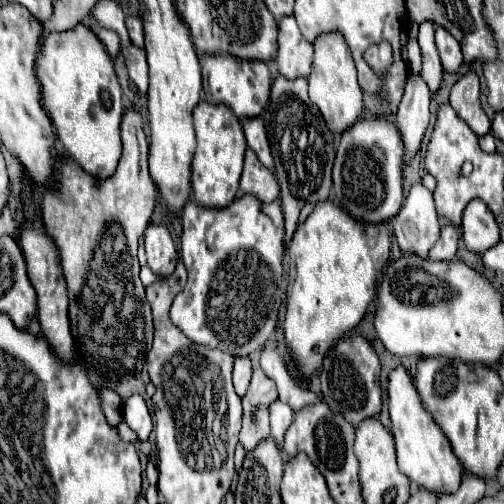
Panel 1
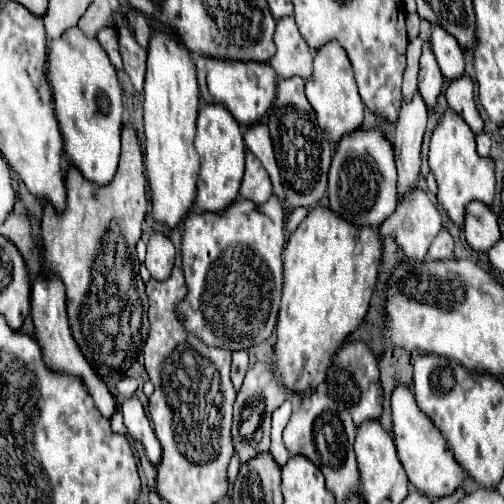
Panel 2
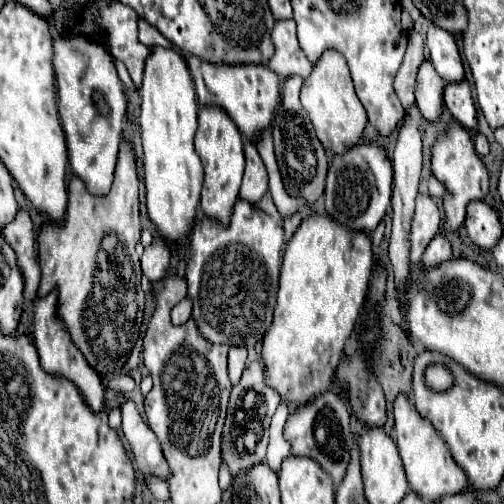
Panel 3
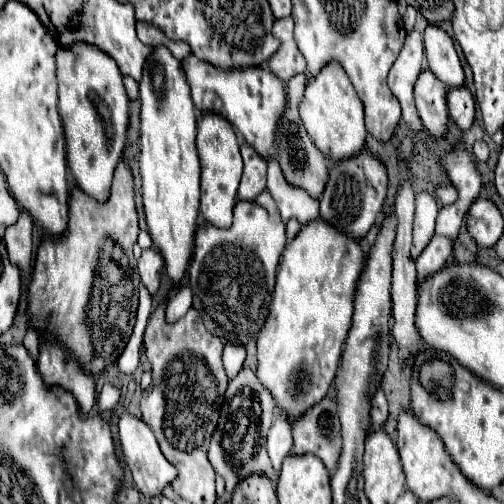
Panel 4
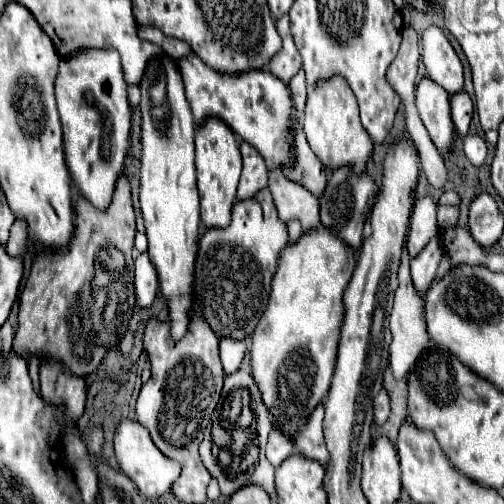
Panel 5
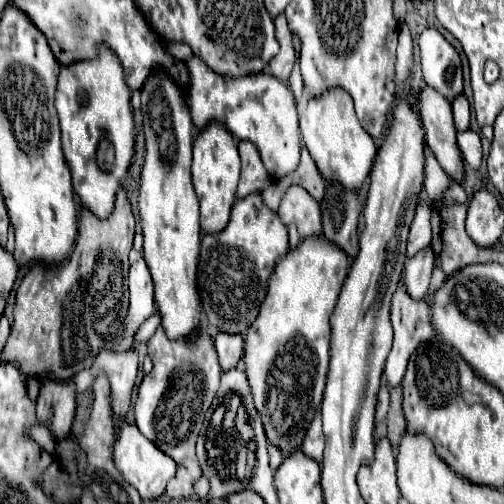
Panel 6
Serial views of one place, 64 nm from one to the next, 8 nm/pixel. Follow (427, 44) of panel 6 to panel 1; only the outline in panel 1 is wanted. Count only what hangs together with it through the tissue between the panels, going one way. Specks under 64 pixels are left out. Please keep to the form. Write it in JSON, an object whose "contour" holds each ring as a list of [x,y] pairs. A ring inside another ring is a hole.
{"contour":[[[436,26],[436,48],[440,54],[442,68],[448,74],[456,74],[460,70],[460,66],[464,64],[462,50],[460,50],[460,44],[454,40],[454,36],[450,32],[446,32],[442,26]]]}

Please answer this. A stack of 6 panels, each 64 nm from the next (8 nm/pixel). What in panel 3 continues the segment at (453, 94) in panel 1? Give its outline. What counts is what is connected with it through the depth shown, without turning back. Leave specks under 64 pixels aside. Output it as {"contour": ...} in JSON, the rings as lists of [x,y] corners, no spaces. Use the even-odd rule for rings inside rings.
{"contour":[[[462,80],[460,84],[448,84],[446,86],[444,104],[452,112],[452,116],[458,124],[462,124],[468,130],[476,128],[476,124],[478,124],[476,106],[474,106],[474,100],[472,100],[470,84],[466,80]]]}

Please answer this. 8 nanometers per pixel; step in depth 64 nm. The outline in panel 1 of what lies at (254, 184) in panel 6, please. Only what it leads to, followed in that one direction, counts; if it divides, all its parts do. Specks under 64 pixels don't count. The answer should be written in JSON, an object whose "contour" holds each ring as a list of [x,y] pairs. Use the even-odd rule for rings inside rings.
{"contour":[[[250,148],[246,150],[246,158],[244,158],[240,194],[252,194],[260,202],[272,202],[280,194],[274,174],[268,172],[268,168],[264,164],[260,164],[260,160],[256,158],[256,154]]]}

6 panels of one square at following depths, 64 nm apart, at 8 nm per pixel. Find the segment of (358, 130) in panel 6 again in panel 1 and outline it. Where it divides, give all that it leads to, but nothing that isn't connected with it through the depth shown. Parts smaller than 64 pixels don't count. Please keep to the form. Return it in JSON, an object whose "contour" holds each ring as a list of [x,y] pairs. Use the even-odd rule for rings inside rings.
{"contour":[[[328,34],[316,40],[312,74],[308,76],[308,96],[312,104],[324,116],[324,122],[332,130],[332,134],[342,134],[344,130],[354,126],[356,120],[360,120],[362,110],[364,110],[362,92],[356,80],[356,68],[354,68],[352,54],[348,52],[348,44],[344,44],[342,36]]]}

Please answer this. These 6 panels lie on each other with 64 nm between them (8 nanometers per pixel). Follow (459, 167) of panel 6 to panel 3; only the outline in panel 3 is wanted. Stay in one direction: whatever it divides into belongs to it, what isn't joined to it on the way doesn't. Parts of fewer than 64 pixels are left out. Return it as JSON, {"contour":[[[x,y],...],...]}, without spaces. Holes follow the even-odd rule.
{"contour":[[[422,64],[418,70],[418,80],[416,80],[416,106],[422,114],[422,118],[426,122],[436,122],[442,114],[444,108],[444,82],[440,80],[440,76],[436,76],[436,70],[432,68],[432,64]]]}

